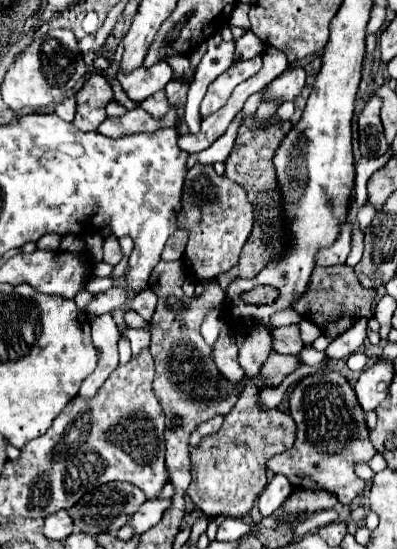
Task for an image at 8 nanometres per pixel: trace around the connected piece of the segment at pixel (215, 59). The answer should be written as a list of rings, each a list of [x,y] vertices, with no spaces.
[[[214,35],[208,39],[208,51],[202,57],[200,65],[196,67],[194,81],[190,83],[188,89],[188,103],[186,103],[186,113],[184,119],[190,127],[192,133],[200,131],[200,101],[204,99],[204,93],[220,73],[224,73],[234,61],[234,45],[224,41],[222,35]]]

